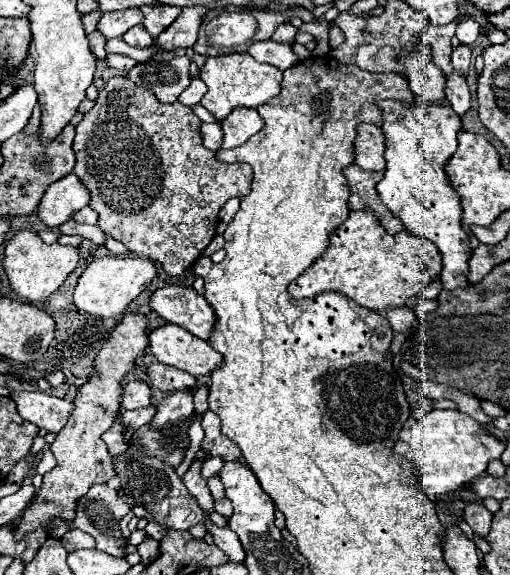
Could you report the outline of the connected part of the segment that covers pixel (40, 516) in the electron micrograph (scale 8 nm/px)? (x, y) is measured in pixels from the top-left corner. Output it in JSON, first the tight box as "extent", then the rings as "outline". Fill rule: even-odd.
{"extent":[17,312,149,540],"outline":[[[141,312],[125,314],[123,320],[113,328],[111,336],[101,346],[97,358],[93,360],[93,374],[89,380],[77,390],[77,396],[73,400],[75,408],[65,424],[65,428],[57,434],[55,442],[51,444],[51,452],[57,460],[57,466],[43,476],[43,486],[33,498],[31,506],[23,512],[19,524],[17,524],[17,540],[23,538],[27,532],[45,526],[51,518],[63,518],[65,522],[75,518],[75,502],[79,496],[85,496],[85,492],[97,484],[107,482],[115,476],[113,470],[113,458],[109,456],[105,442],[101,440],[101,434],[111,428],[115,422],[119,408],[121,408],[121,394],[123,386],[121,380],[125,374],[135,366],[137,358],[145,356],[145,350],[149,346],[149,332],[147,332],[147,316]]]}

